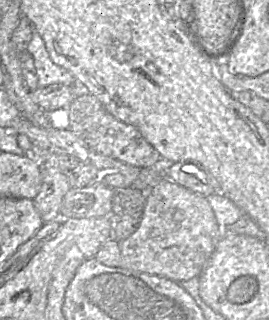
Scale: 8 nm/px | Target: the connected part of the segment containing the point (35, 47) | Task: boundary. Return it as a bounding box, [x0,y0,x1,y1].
[26,30,77,87]

